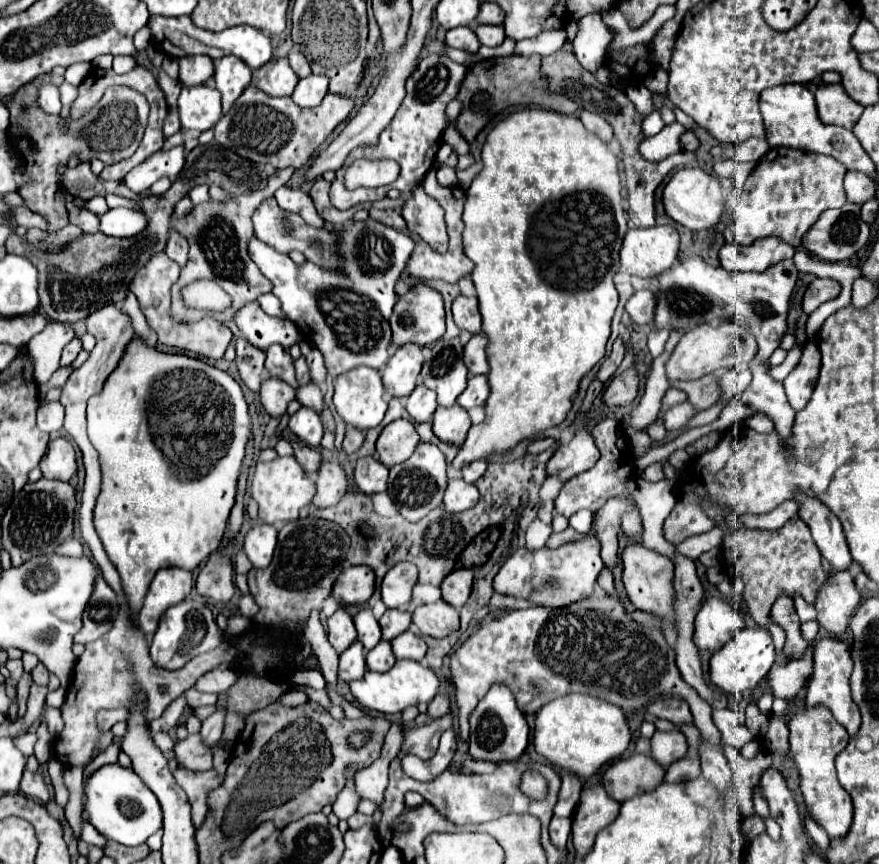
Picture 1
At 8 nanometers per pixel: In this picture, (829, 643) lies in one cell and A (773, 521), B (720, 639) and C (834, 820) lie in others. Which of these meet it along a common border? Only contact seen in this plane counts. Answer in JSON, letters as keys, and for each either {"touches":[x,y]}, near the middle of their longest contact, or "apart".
{"A":"apart","B":"apart","C":{"touches":[831,715]}}

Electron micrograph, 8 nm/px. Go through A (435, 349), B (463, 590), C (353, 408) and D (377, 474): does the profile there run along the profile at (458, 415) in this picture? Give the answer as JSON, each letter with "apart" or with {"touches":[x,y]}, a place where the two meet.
{"A":{"touches":[447,406]},"B":"apart","C":"apart","D":"apart"}

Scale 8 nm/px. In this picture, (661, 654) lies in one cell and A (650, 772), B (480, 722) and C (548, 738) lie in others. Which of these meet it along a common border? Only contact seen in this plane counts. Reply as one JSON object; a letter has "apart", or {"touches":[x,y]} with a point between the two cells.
{"A":"apart","B":{"touches":[485,695]},"C":{"touches":[588,694]}}

